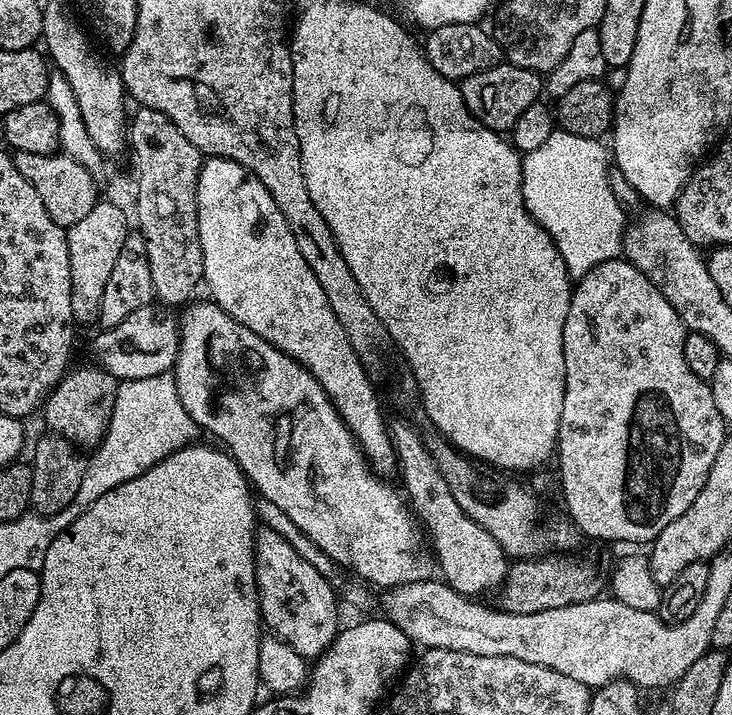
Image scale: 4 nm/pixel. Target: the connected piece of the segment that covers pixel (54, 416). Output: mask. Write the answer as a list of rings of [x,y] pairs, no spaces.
[[[76,368],[65,372],[56,387],[48,393],[42,404],[44,424],[53,436],[61,436],[81,450],[95,449],[110,426],[110,414],[114,410],[116,397],[116,377],[105,368]]]

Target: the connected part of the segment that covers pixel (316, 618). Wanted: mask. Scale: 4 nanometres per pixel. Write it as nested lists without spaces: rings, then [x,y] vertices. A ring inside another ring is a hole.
[[[257,527],[256,545],[256,585],[263,627],[282,642],[294,646],[298,654],[306,658],[321,656],[332,644],[332,639],[342,627],[338,605],[338,593],[335,588],[274,530]]]

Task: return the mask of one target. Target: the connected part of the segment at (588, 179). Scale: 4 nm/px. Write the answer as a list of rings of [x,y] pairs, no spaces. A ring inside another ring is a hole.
[[[557,130],[550,134],[550,138],[546,138],[544,145],[538,146],[538,150],[523,153],[520,162],[522,198],[526,210],[536,219],[538,226],[550,234],[554,246],[558,246],[558,254],[562,254],[562,262],[566,262],[569,276],[573,278],[585,276],[602,262],[617,259],[624,246],[626,213],[610,188],[609,149],[605,145],[603,148],[600,143],[597,138],[582,138],[578,134]]]

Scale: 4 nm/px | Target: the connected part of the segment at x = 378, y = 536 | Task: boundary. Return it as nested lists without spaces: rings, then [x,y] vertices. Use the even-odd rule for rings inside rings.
[[[191,303],[183,309],[185,312],[183,316],[181,314],[178,322],[180,345],[176,355],[174,375],[178,386],[178,398],[182,398],[182,406],[186,406],[186,414],[190,414],[190,418],[194,418],[197,429],[204,431],[205,428],[210,435],[217,436],[221,440],[217,441],[223,445],[229,456],[234,457],[237,466],[243,470],[244,477],[248,479],[249,485],[259,495],[270,498],[270,502],[274,502],[274,506],[279,506],[296,523],[298,530],[302,530],[302,534],[306,534],[306,538],[310,538],[310,542],[314,542],[314,546],[318,546],[318,550],[322,550],[322,554],[326,554],[335,564],[340,565],[341,569],[347,570],[353,577],[367,582],[376,590],[429,579],[429,557],[427,555],[424,557],[420,553],[420,536],[422,540],[422,532],[414,519],[413,513],[410,511],[409,505],[406,503],[405,497],[399,491],[396,493],[384,481],[387,479],[381,478],[372,471],[368,461],[365,460],[363,453],[360,451],[356,439],[352,437],[352,432],[344,425],[344,419],[340,417],[338,410],[330,402],[326,390],[322,390],[318,378],[314,378],[314,374],[310,374],[297,360],[290,358],[282,350],[270,346],[270,342],[258,338],[258,334],[254,334],[254,330],[250,330],[238,323],[236,319],[230,318],[216,303],[196,303]]]

